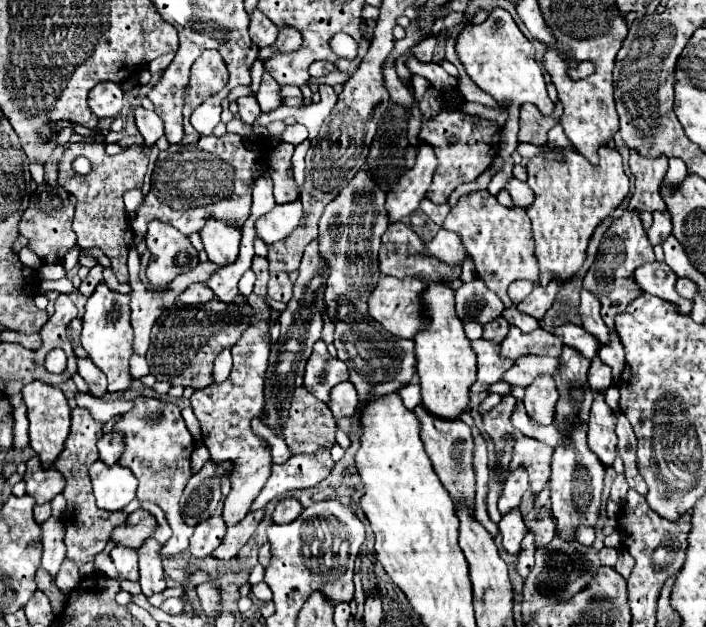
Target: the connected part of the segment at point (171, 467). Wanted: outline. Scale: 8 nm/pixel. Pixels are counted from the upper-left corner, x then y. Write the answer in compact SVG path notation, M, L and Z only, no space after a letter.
M135 397L133 409L119 415L111 431L123 435L125 449L117 463L129 467L133 475L139 479L137 499L157 503L163 509L173 530L171 538L160 549L160 559L187 550L189 538L193 535L193 527L187 525L181 517L179 497L193 475L191 453L195 451L195 442L181 417L179 405L161 399L151 399L151 397Z

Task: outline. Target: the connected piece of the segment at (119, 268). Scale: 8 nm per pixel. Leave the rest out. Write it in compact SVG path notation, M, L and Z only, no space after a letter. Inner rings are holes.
M71 143L65 153L63 159L59 163L59 185L65 187L65 191L69 191L75 199L75 219L73 219L73 231L77 233L77 245L79 247L101 247L105 251L105 255L111 259L111 269L117 275L119 283L127 283L129 275L127 275L127 253L129 247L135 239L133 229L129 225L129 217L125 211L125 203L123 203L123 193L129 189L141 189L143 185L143 177L147 171L147 157L141 153L141 149L137 145L125 147L125 151L121 151L119 155L107 155L105 153L105 143ZM75 157L87 157L93 165L91 173L87 173L85 177L79 177L77 173L73 173L71 169L71 161Z

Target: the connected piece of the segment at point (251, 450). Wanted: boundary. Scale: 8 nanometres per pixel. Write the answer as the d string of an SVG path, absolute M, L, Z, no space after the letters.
M259 321L251 325L231 347L233 369L227 381L221 385L197 389L191 395L191 407L201 423L203 443L209 447L211 459L217 463L231 461L235 465L231 477L231 493L223 503L223 519L227 527L233 527L241 519L245 519L245 515L251 511L253 499L259 495L269 477L271 449L261 437L251 431L251 419L259 417L263 411L263 381L269 359L269 343L271 339L267 337L267 323Z

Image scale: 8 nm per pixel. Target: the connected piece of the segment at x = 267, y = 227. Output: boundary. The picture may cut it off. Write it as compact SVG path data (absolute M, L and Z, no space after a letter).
M301 201L285 203L285 205L275 205L273 211L261 215L255 221L255 233L259 239L265 241L265 245L271 245L275 241L285 239L299 223L303 211L301 211Z

